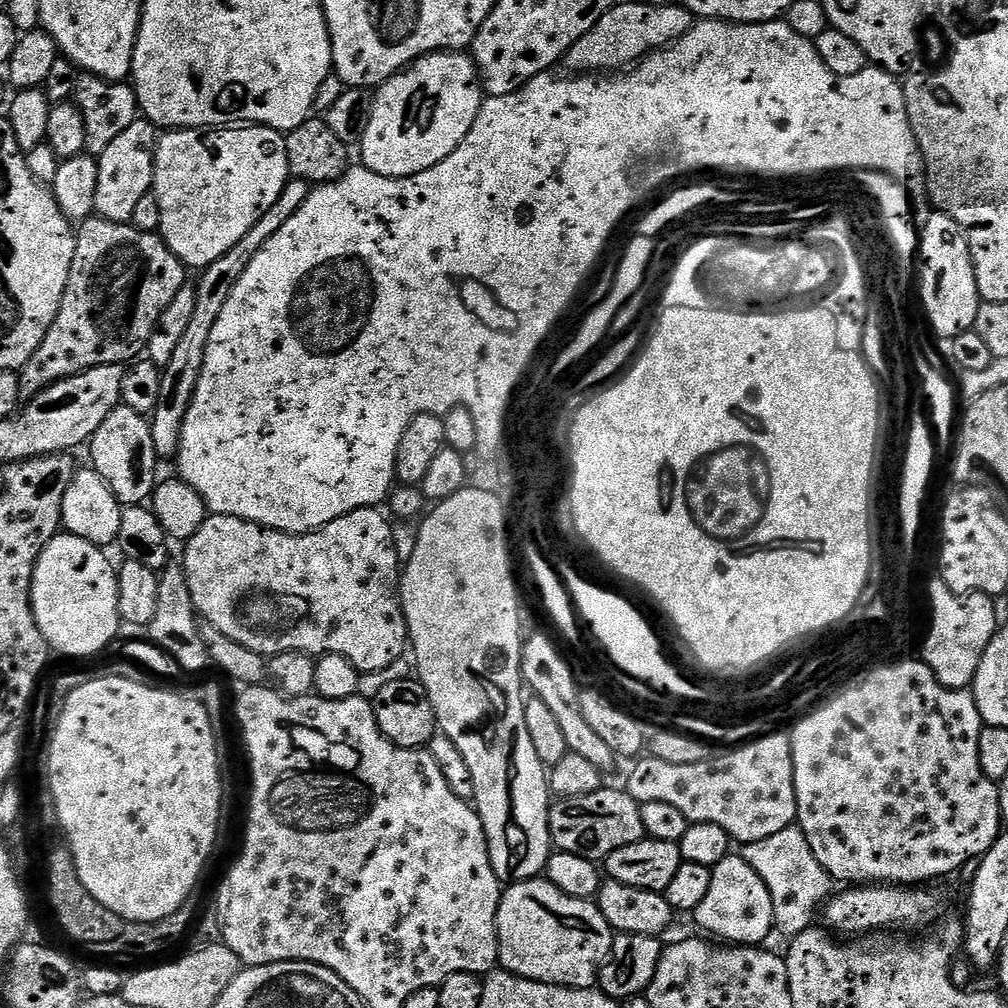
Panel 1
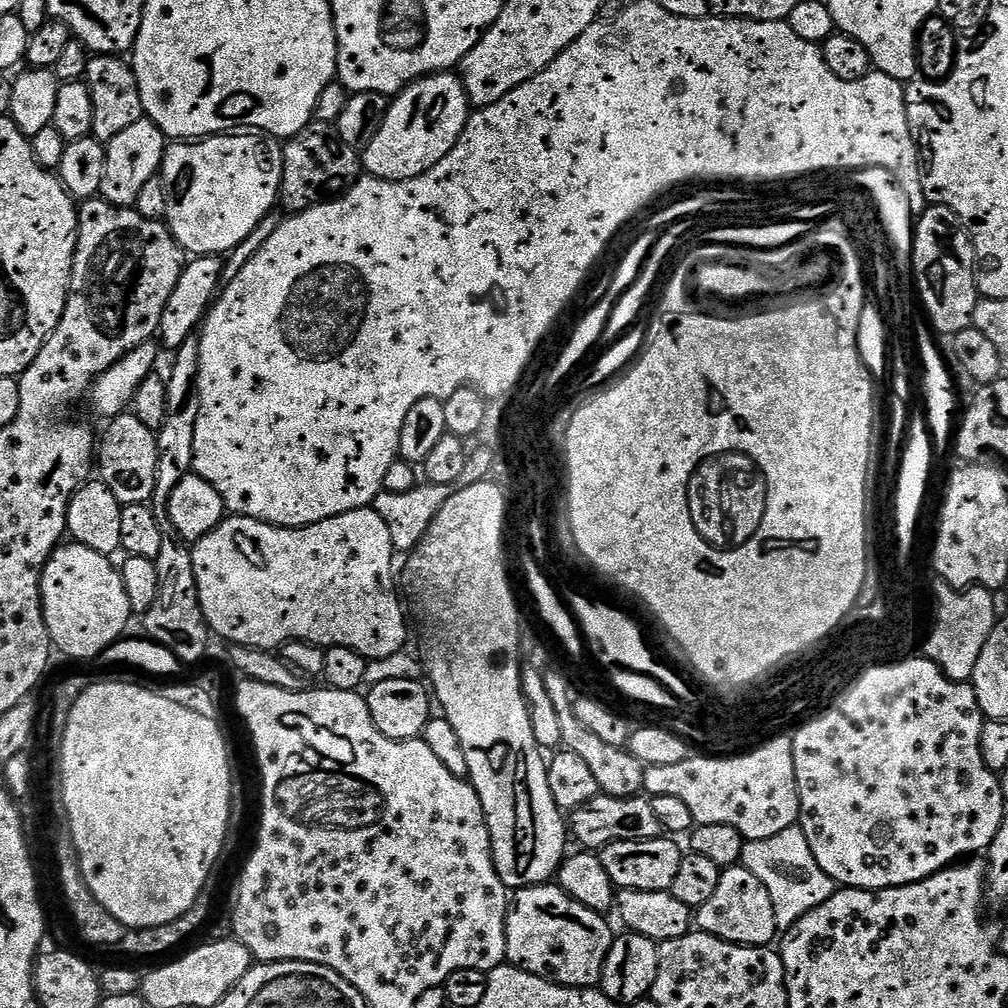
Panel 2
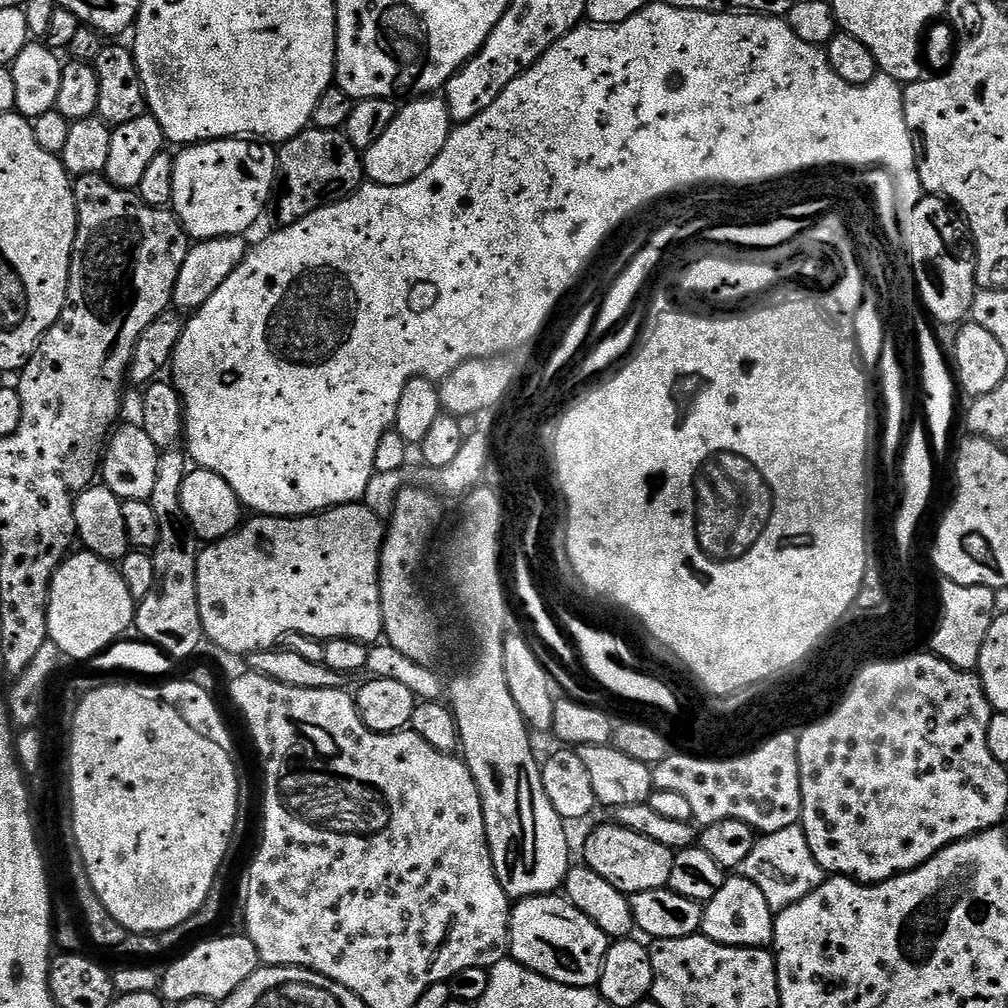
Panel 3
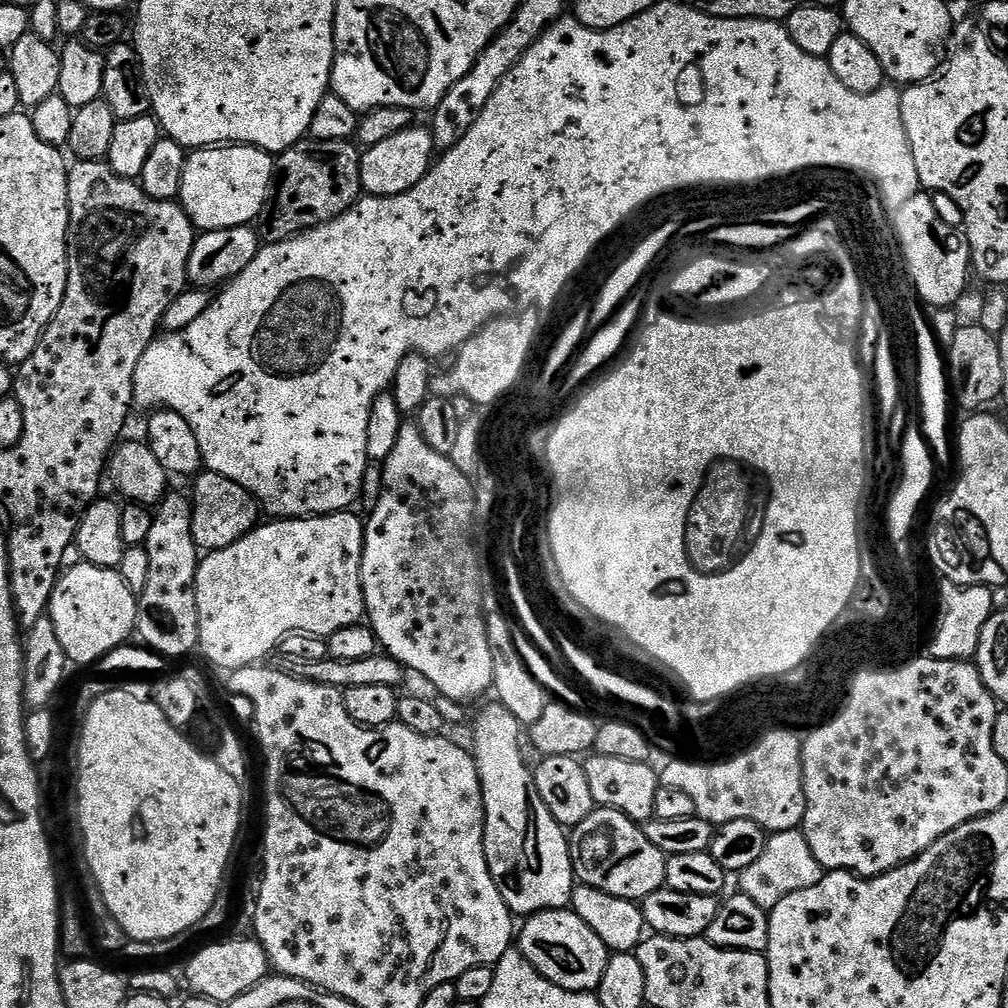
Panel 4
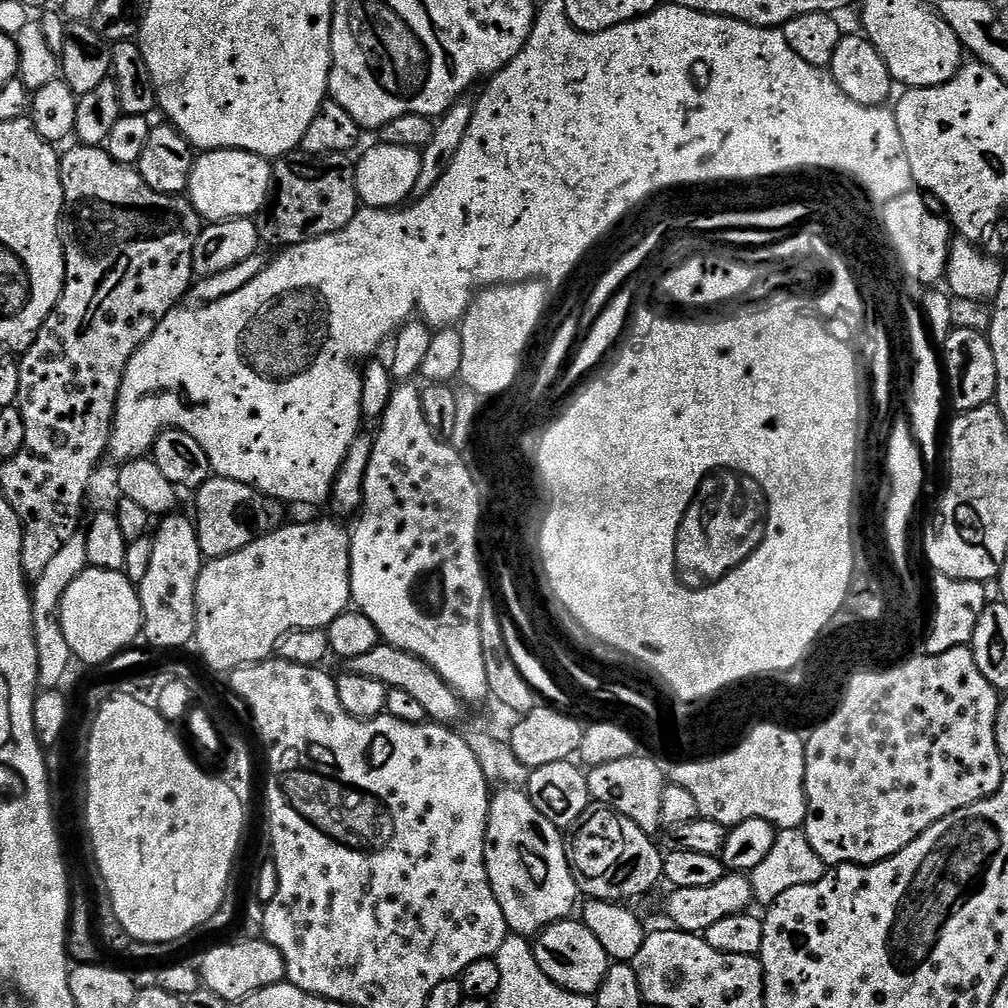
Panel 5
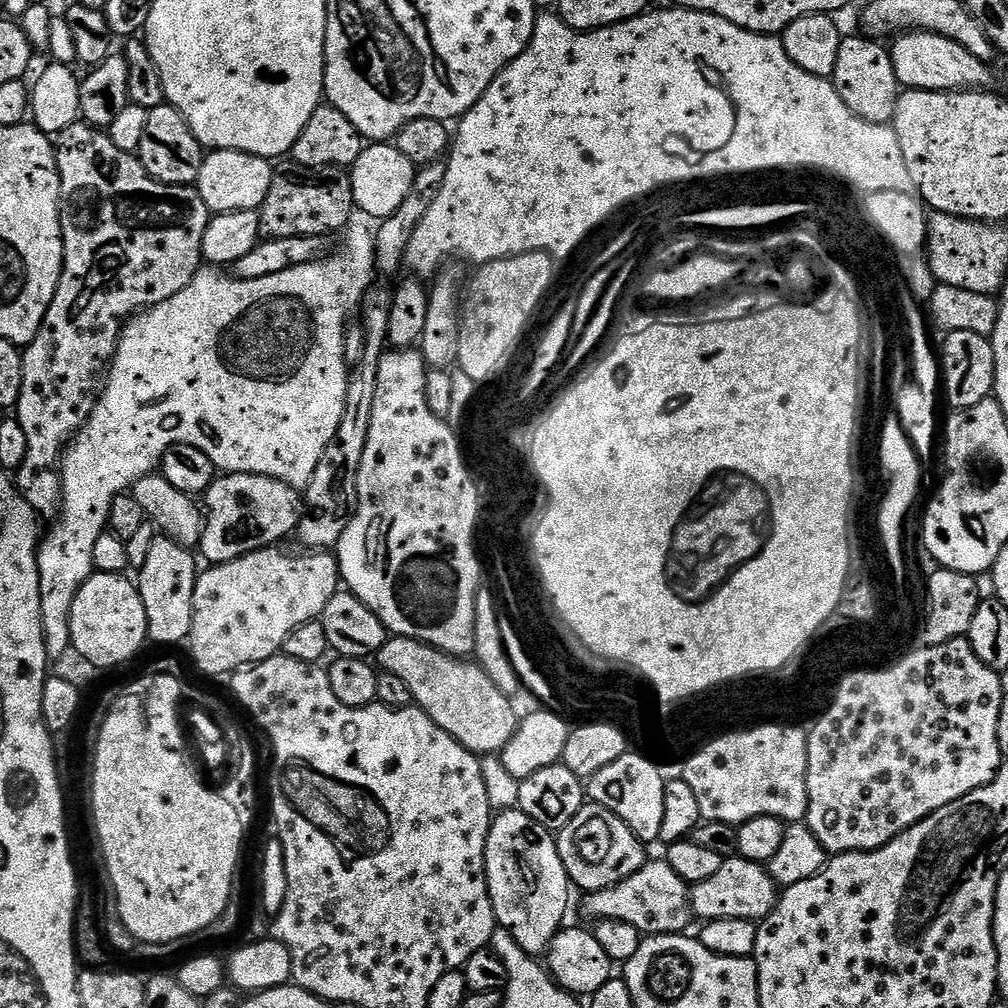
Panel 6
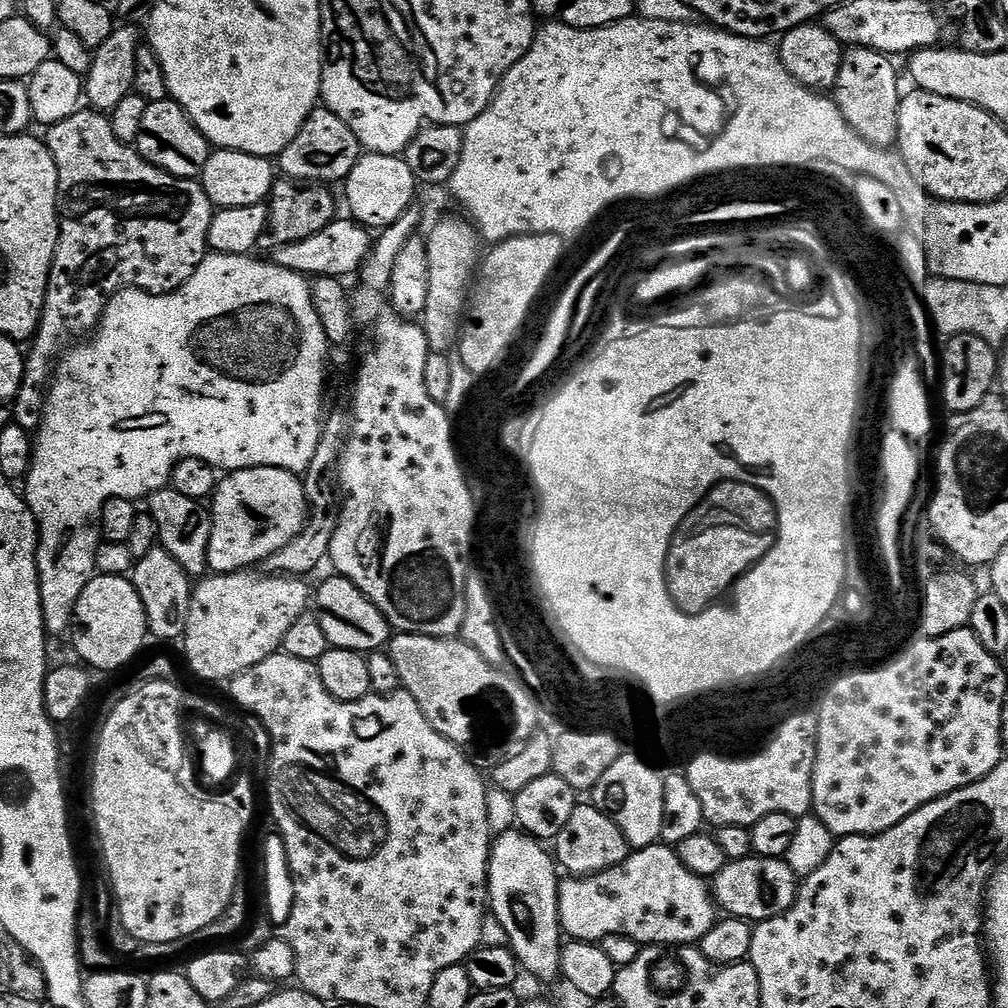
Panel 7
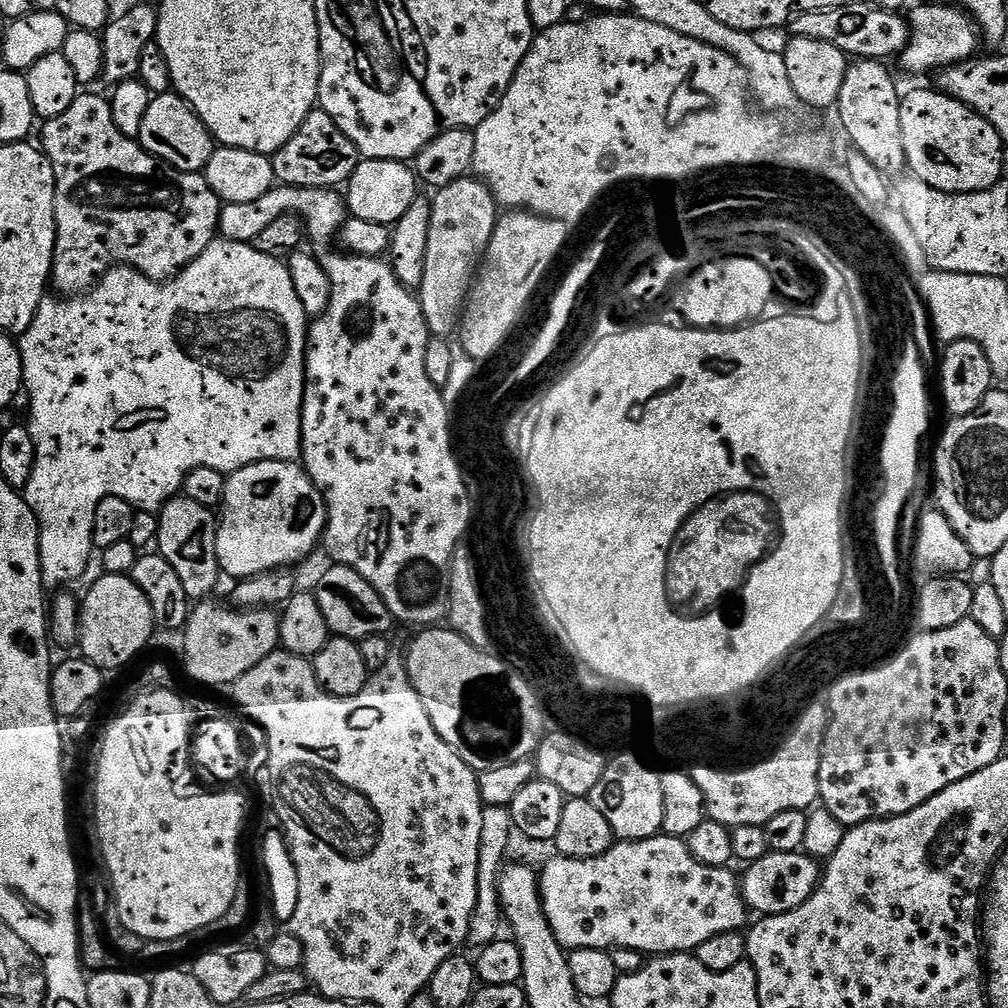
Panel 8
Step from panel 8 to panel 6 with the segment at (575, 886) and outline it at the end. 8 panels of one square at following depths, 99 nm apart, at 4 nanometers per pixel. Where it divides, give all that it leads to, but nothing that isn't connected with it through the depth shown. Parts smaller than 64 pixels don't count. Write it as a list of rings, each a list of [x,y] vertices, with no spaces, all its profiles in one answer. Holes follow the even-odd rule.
[[[649,859],[637,872],[630,874],[622,882],[614,886],[606,886],[606,890],[589,892],[583,897],[584,912],[592,916],[593,921],[617,920],[630,922],[641,934],[649,936],[666,936],[680,934],[685,931],[688,920],[693,919],[690,907],[690,888],[669,866],[667,859]]]

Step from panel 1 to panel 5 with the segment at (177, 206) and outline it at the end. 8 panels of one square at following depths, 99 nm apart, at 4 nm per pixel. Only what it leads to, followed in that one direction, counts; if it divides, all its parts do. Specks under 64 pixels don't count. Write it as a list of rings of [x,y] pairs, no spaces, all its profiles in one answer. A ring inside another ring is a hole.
[[[225,148],[208,150],[195,157],[186,195],[201,221],[243,220],[255,217],[268,201],[271,185],[272,164],[265,157]]]

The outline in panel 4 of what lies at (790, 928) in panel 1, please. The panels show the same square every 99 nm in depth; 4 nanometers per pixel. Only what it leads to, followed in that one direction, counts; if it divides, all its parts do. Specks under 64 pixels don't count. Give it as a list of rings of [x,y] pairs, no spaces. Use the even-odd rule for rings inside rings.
[[[803,831],[773,832],[768,837],[766,850],[762,850],[762,855],[738,874],[739,891],[753,902],[758,902],[758,906],[770,910],[778,906],[778,902],[782,902],[786,894],[814,886],[825,874],[825,868],[820,865],[818,858],[814,858],[814,850],[810,850],[810,842],[806,842]]]

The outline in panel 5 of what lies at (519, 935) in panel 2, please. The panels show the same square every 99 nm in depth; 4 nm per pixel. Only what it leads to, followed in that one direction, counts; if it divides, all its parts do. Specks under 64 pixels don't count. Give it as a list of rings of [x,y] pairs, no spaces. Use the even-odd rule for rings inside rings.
[[[579,919],[559,920],[539,933],[534,940],[536,961],[541,970],[567,992],[577,992],[583,996],[592,996],[602,986],[602,978],[606,978],[610,963],[606,950],[602,950],[602,942],[590,934],[590,930]]]

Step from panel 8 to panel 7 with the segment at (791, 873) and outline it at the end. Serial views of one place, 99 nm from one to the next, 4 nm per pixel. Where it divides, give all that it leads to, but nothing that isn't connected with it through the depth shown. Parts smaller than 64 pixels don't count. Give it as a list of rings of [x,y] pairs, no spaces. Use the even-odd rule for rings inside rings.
[[[755,854],[741,860],[729,860],[717,876],[711,877],[710,891],[721,913],[738,920],[769,920],[796,903],[798,877],[790,870],[787,859],[766,858]]]

